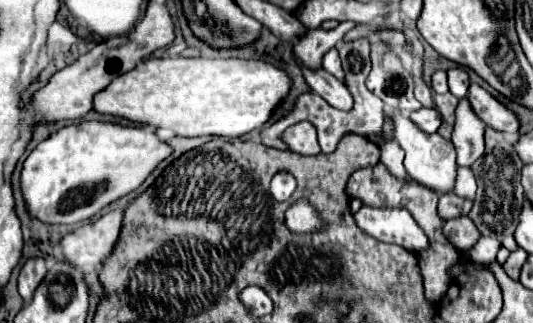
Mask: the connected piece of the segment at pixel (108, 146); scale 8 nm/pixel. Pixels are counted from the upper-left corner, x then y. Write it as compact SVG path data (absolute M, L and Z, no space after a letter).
M100 120L64 126L40 142L24 162L20 180L28 212L48 224L88 220L110 202L136 190L170 154L172 146L142 126Z

